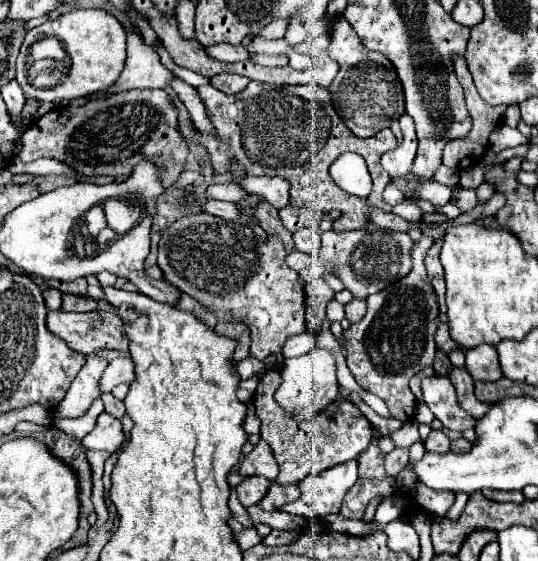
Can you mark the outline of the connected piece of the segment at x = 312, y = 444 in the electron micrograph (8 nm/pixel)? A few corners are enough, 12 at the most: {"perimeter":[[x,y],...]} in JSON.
{"perimeter":[[280,372],[254,394],[278,484],[358,458],[372,424],[340,398],[310,422],[286,418]]}

